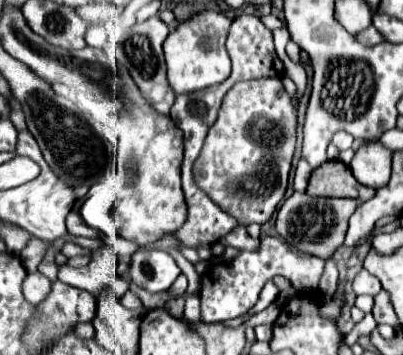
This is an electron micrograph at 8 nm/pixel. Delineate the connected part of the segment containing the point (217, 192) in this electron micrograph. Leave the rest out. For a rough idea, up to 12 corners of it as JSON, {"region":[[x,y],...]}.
{"region":[[282,78],[234,84],[194,164],[242,226],[288,186],[296,108]]}

